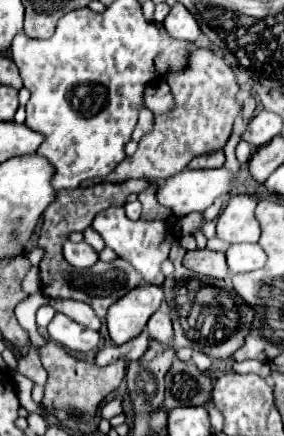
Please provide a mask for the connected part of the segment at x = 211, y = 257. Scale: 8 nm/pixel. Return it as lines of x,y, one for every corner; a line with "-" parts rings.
189,250
183,256
185,268
191,272
197,272
201,276
213,276
213,278
223,278
227,280
229,268
225,264
225,254
223,252
213,252
213,250

